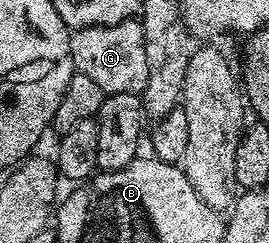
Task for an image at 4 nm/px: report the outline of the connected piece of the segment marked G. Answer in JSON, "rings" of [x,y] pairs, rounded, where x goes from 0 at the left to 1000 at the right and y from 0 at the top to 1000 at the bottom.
{"rings":[[[520,78],[428,91],[413,107],[323,107],[290,115],[260,144],[264,239],[294,305],[323,305],[398,387],[506,379],[546,354],[546,189],[539,128]]]}

